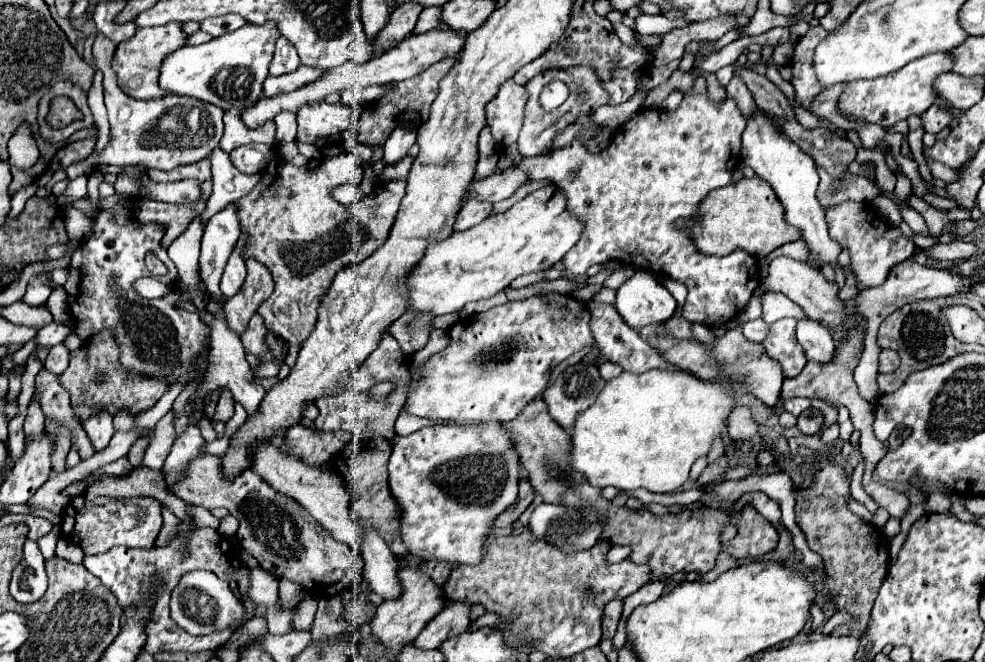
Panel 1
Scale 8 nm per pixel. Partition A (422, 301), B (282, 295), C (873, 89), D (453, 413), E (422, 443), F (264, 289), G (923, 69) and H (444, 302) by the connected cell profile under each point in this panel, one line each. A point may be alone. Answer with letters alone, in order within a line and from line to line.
A H
B
C G
D
E
F

